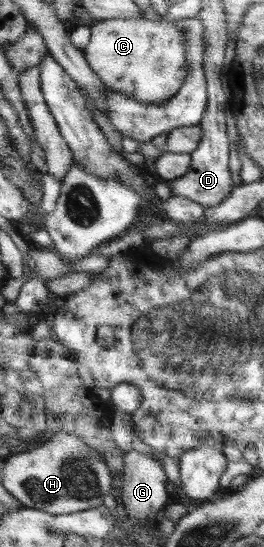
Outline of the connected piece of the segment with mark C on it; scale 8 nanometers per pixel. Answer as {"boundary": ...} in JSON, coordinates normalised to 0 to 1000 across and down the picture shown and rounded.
{"boundary":[[[549,31],[428,33],[367,38],[367,42],[356,38],[337,49],[345,53],[341,75],[311,93],[333,119],[383,143],[402,159],[447,172],[470,172],[477,179],[538,186],[553,194],[598,194],[674,172],[712,137],[708,73],[659,38],[629,37],[621,31],[591,33],[591,37]]]}

